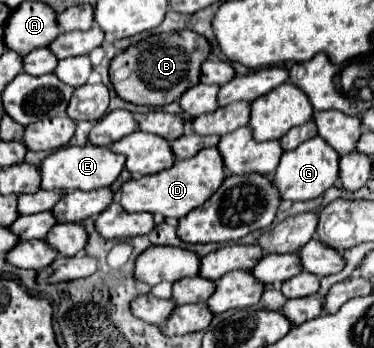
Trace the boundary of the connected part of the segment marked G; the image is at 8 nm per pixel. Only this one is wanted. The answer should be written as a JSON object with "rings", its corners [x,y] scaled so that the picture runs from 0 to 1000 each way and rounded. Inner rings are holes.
{"rings":[[[842,391],[826,408],[751,448],[730,523],[741,529],[757,575],[794,580],[794,575],[826,575],[858,563],[874,540],[885,540],[901,523],[901,500],[906,500],[906,443],[858,391]]]}

